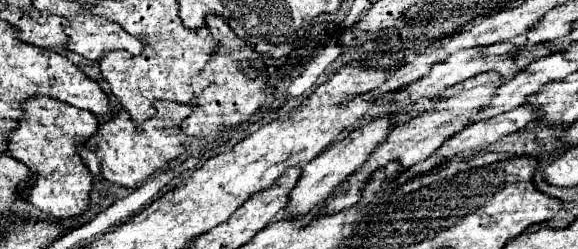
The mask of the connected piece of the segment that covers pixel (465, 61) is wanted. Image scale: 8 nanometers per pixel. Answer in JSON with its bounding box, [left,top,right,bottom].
[390,46,520,112]

